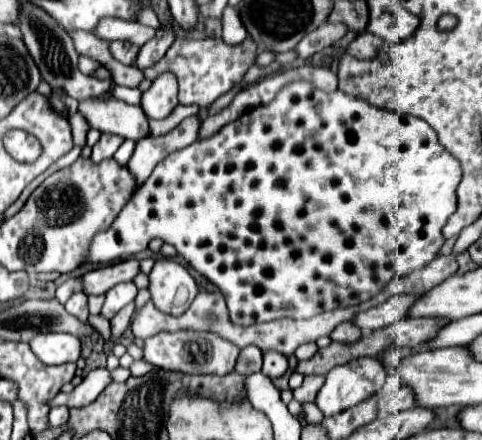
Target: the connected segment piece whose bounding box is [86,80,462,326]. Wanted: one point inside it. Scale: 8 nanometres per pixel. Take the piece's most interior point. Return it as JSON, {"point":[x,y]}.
{"point":[317,200]}

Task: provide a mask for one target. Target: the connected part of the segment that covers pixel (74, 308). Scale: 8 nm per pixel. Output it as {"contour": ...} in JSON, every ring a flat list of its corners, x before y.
{"contour":[[82,292,70,296,70,300,66,302,66,310,68,314,76,316,80,322,88,322,88,300]]}

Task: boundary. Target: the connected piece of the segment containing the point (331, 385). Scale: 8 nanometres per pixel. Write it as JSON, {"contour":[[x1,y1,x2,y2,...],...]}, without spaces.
{"contour":[[358,358,358,360,352,360,344,366,336,366,326,374,326,382,318,390,314,404,322,410,322,414,326,418,336,416,336,414,350,410,356,404,368,400,370,396,378,394,384,388,384,384,386,384,386,372,384,372,384,366,378,360,376,358]]}

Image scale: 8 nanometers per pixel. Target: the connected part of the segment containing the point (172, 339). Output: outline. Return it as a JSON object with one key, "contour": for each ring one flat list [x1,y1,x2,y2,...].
{"contour":[[178,330,178,332,158,332,144,340,144,360,166,370,182,370,188,374,228,374,234,370,240,348,226,338,204,332,204,330]]}

